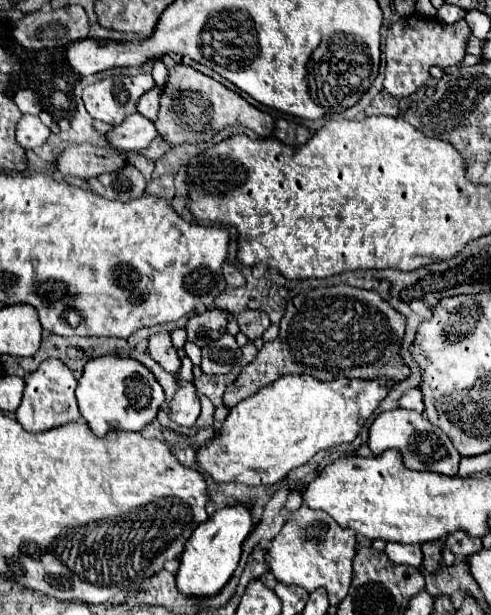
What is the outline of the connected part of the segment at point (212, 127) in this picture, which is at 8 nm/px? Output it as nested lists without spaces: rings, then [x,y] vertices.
[[[177,65],[169,71],[169,83],[163,87],[161,111],[155,119],[155,125],[159,135],[171,145],[209,141],[225,125],[243,125],[253,129],[261,137],[271,137],[275,131],[275,121],[269,113],[259,111],[219,81],[185,65]]]

